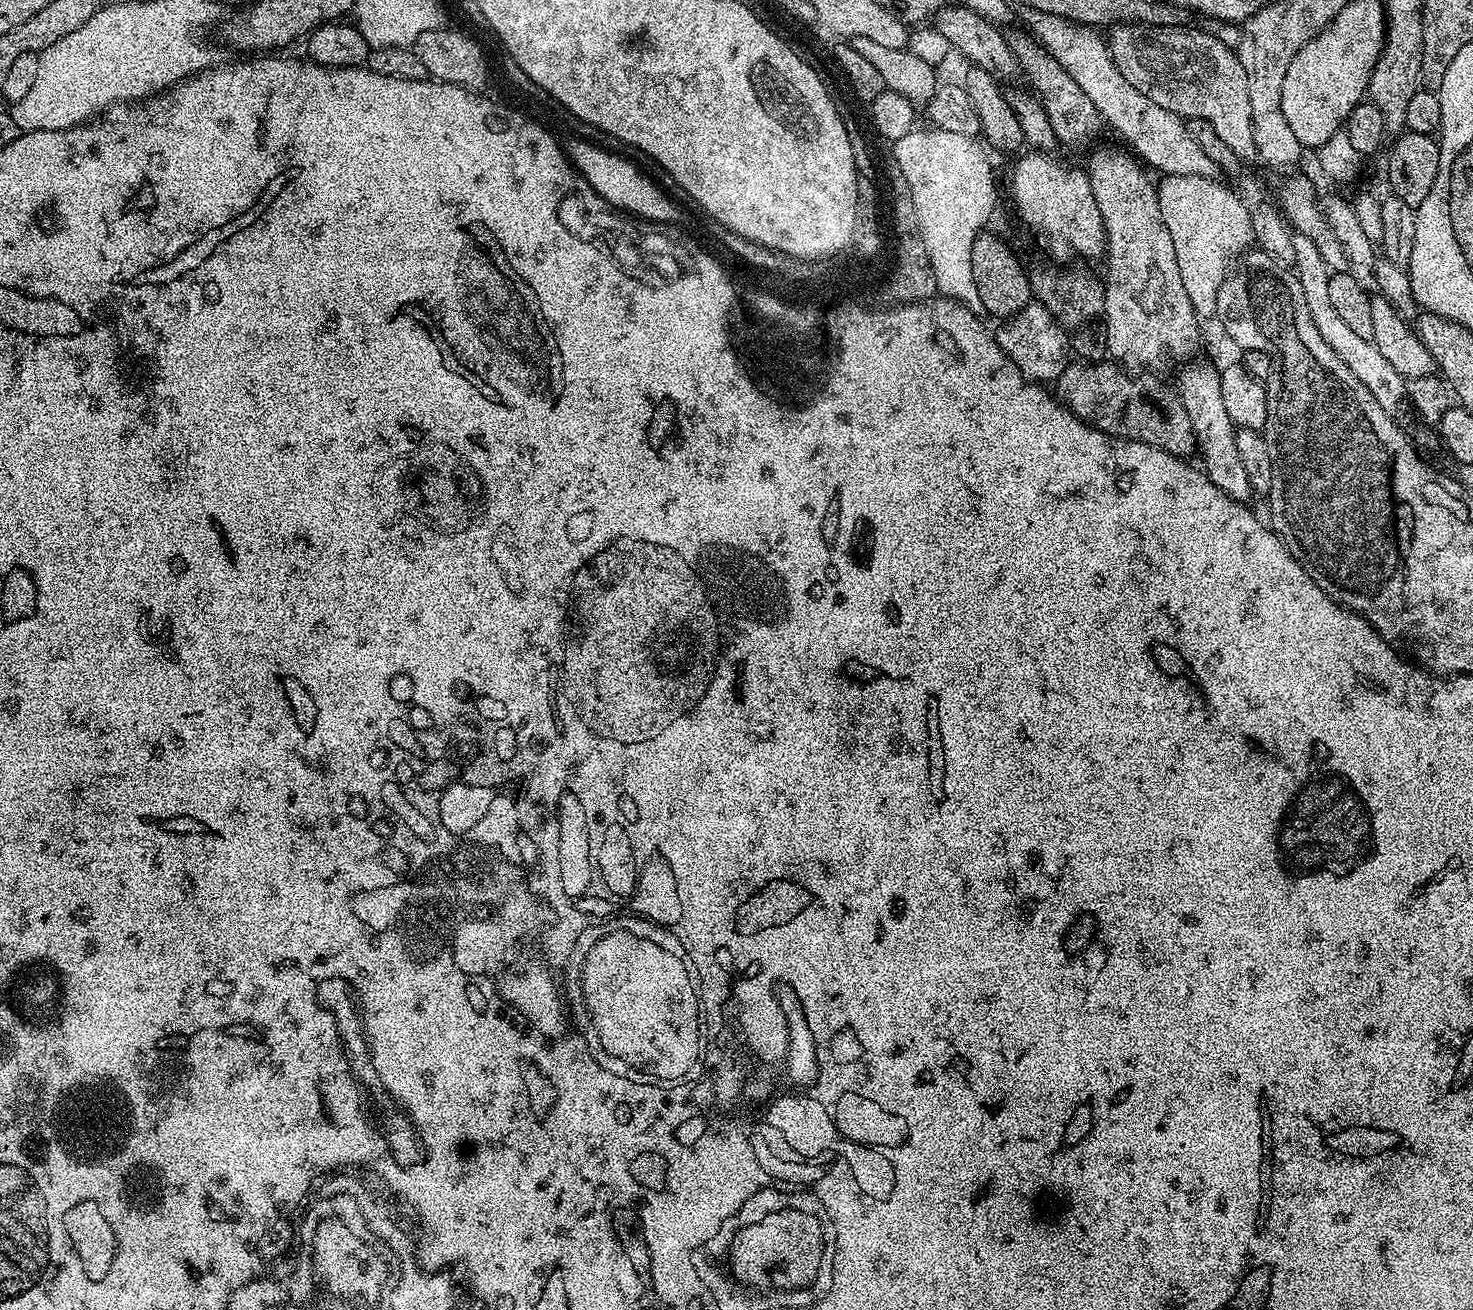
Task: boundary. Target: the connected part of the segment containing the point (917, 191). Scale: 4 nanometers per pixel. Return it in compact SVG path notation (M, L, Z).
M920 131L895 140L891 159L900 167L902 178L906 178L906 186L912 191L918 230L922 230L926 254L930 254L937 293L966 305L971 312L983 313L982 298L978 298L974 283L972 251L974 242L985 231L984 223L996 208L996 176L992 173L989 149L974 136Z

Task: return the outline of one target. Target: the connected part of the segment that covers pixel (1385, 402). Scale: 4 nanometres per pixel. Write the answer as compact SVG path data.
M1295 231L1292 236L1294 242L1294 260L1293 267L1302 285L1302 292L1306 297L1307 309L1310 310L1311 320L1314 326L1318 329L1318 334L1321 334L1322 340L1342 362L1345 362L1347 368L1355 375L1356 378L1373 395L1375 402L1382 410L1386 410L1389 415L1395 415L1400 404L1403 405L1407 395L1407 383L1398 370L1374 346L1371 340L1366 340L1359 337L1354 330L1347 326L1346 322L1334 311L1334 306L1331 305L1329 296L1329 278L1331 276L1330 269L1325 265L1322 256L1318 251L1318 246L1310 241L1310 238L1305 236L1304 232Z

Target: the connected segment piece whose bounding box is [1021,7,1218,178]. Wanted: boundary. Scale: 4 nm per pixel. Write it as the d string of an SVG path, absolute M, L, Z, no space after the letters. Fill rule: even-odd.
M1023 7L1021 13L1027 31L1040 41L1058 62L1058 66L1062 66L1066 74L1070 74L1070 78L1082 86L1086 98L1094 102L1094 108L1098 110L1103 123L1107 127L1109 124L1149 169L1157 168L1164 176L1212 178L1217 175L1216 163L1208 157L1206 150L1202 150L1202 146L1198 146L1187 123L1170 110L1162 110L1158 102L1150 102L1142 90L1134 90L1134 86L1122 78L1122 70L1118 70L1113 62L1105 37L1099 31L1058 18L1057 15L1042 14L1033 8Z

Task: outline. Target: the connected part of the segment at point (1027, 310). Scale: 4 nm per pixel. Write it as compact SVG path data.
M1038 302L1026 305L1017 316L1009 317L995 329L994 335L999 348L1007 354L1019 370L1033 383L1055 382L1072 362L1071 337L1067 329L1057 323L1053 315Z

